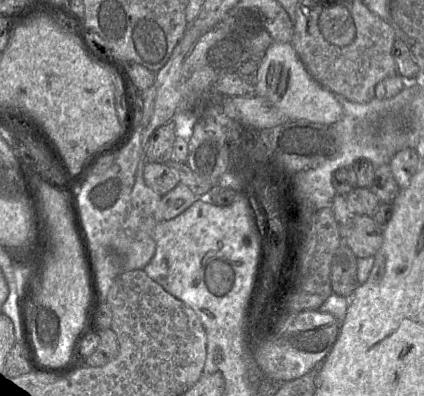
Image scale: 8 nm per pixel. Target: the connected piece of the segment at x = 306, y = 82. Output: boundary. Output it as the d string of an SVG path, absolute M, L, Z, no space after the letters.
M274 42L267 48L258 64L255 94L268 99L287 117L287 121L307 120L332 125L343 114L343 107L334 93L310 75L291 43Z

